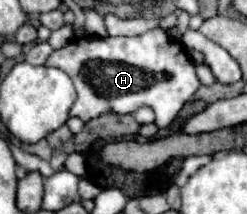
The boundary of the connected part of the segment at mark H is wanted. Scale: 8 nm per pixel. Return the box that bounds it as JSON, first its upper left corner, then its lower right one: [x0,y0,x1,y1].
[46,29,200,129]

